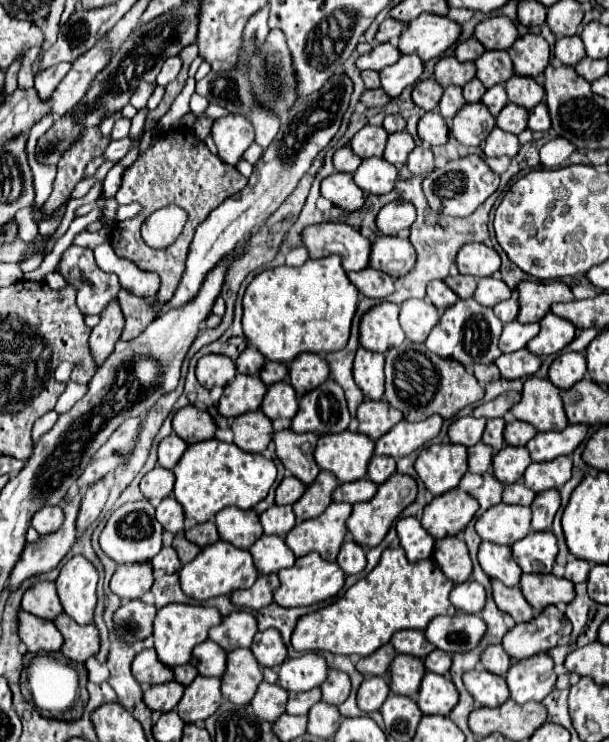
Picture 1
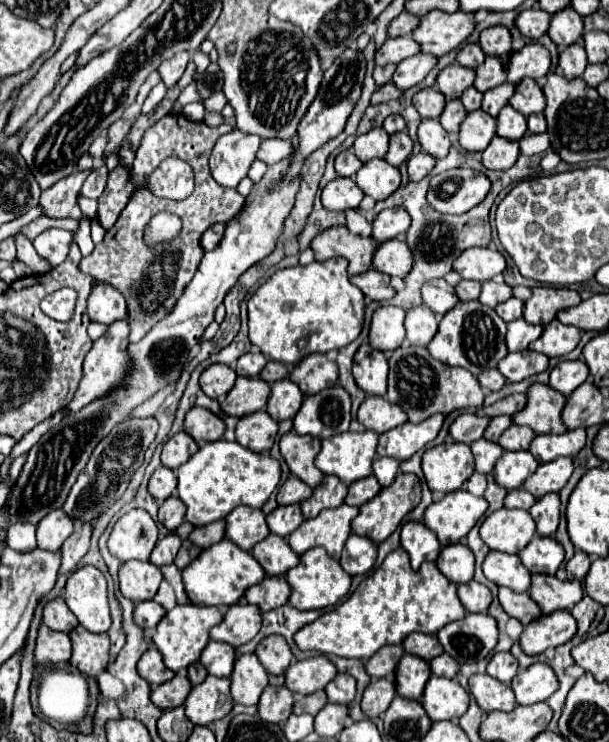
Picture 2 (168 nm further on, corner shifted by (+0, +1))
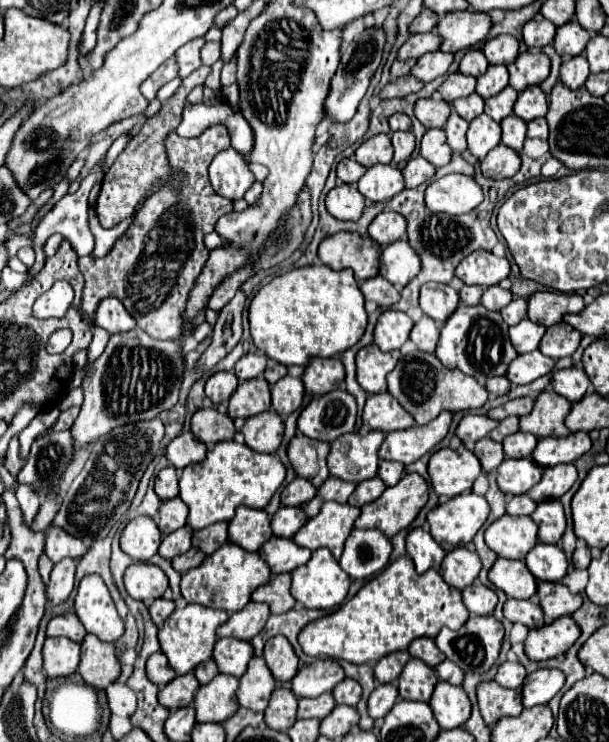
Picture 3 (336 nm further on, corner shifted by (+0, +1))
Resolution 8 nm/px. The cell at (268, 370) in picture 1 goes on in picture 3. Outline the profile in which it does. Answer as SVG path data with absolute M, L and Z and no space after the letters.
M268 359L268 367L266 367L266 371L264 371L264 379L270 383L270 385L274 385L278 379L282 379L286 375L286 367L284 365L280 365L280 363L276 363L276 361L272 361L272 359Z

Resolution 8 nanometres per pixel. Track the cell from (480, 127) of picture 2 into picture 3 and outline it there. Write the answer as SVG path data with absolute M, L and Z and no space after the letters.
M488 115L476 117L468 127L468 151L482 161L488 151L492 151L500 143L500 125Z

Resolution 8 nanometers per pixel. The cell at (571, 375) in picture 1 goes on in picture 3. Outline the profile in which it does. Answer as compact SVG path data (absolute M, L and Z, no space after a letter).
M568 367L568 369L562 369L562 371L554 371L550 385L552 385L554 393L576 403L586 395L586 391L590 387L590 379L582 369Z

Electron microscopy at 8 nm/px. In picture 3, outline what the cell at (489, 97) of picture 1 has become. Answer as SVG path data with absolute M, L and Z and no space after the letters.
M506 87L500 95L490 97L490 99L486 101L484 113L490 115L496 123L500 123L504 117L512 115L512 107L514 107L514 103L516 103L516 97L518 97L518 93L516 93L512 87Z

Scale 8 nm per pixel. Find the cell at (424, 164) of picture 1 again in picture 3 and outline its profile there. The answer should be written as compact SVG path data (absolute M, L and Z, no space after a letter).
M424 157L410 159L406 163L406 167L402 169L402 175L404 175L408 189L414 189L414 187L430 181L434 177L434 173L436 173L436 167L432 167L432 163L428 163Z

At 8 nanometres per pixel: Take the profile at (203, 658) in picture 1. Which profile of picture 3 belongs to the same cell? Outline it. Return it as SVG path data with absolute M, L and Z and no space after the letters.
M218 639L214 647L214 661L220 673L242 677L248 669L248 661L254 657L254 647L242 639Z

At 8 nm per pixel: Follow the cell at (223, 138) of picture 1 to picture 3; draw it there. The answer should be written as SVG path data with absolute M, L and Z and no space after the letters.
M230 147L226 151L220 151L220 155L216 155L212 161L210 183L218 195L236 201L242 199L244 193L252 187L254 175L244 159L240 159L240 155L236 155L236 151Z

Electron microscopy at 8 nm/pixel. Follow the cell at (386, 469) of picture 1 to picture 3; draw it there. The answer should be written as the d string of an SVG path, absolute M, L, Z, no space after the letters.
M382 461L378 469L378 477L390 487L396 485L398 479L404 475L404 465L402 463L392 463L392 461Z

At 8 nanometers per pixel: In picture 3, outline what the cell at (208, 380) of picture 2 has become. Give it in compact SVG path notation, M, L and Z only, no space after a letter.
M220 371L214 373L208 381L206 381L206 395L212 399L212 403L222 403L226 399L230 399L230 395L236 391L238 387L238 379L234 375L234 371Z

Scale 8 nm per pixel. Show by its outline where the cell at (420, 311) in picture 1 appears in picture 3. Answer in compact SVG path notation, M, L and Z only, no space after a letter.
M422 317L410 333L410 339L416 343L416 347L426 353L434 353L434 349L438 345L438 337L440 337L438 325L436 325L436 321L432 321L428 317Z

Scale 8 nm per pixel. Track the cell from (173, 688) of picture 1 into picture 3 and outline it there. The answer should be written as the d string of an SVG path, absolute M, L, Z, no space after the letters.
M194 673L188 675L180 675L176 679L172 679L168 685L164 685L158 693L158 701L166 707L166 709L180 709L192 703L196 689L200 687L200 683L196 681Z

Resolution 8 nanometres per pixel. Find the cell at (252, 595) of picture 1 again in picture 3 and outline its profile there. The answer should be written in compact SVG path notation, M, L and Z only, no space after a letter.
M280 573L272 575L272 579L264 585L258 587L252 593L252 601L264 601L270 607L270 613L286 613L296 605L296 599L290 595L290 573Z

